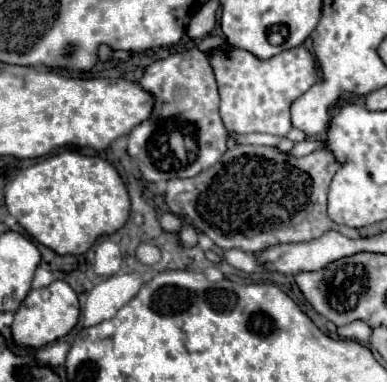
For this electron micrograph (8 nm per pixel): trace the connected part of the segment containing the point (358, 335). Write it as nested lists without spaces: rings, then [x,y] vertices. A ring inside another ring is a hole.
[[[357,320],[357,322],[351,322],[351,324],[347,324],[347,326],[341,326],[341,328],[337,330],[337,334],[339,334],[341,338],[345,338],[345,340],[367,342],[367,340],[371,338],[371,328],[369,328],[365,322]]]

